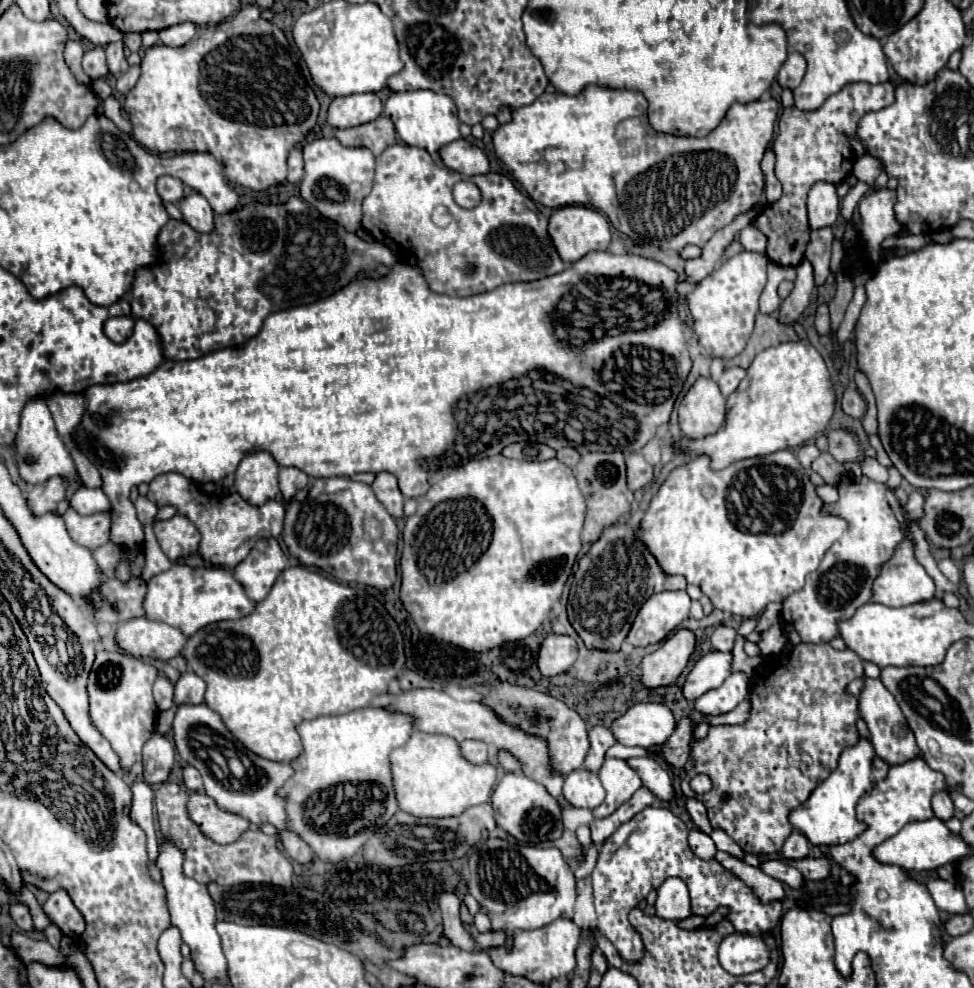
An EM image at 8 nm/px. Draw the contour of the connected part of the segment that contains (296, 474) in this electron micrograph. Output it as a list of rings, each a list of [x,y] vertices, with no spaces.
[[[280,467],[278,479],[280,479],[280,491],[286,501],[290,501],[298,489],[304,489],[308,485],[308,475],[296,467]]]

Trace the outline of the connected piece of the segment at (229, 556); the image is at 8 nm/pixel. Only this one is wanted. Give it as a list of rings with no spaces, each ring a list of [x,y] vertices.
[[[164,473],[158,475],[150,483],[148,499],[156,503],[156,507],[164,507],[166,503],[178,509],[178,515],[186,515],[192,525],[200,531],[200,547],[198,553],[204,561],[234,569],[256,545],[258,539],[264,537],[278,537],[282,533],[284,523],[284,507],[278,501],[266,501],[262,507],[254,507],[246,503],[238,493],[230,495],[210,495],[204,493],[200,487],[194,487],[194,481],[178,475],[178,473]]]

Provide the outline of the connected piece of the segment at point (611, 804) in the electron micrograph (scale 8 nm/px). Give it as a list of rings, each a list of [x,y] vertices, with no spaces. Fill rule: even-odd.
[[[606,759],[598,771],[598,777],[606,789],[606,799],[592,811],[596,819],[612,815],[632,797],[636,789],[642,787],[640,777],[626,765],[624,759]]]

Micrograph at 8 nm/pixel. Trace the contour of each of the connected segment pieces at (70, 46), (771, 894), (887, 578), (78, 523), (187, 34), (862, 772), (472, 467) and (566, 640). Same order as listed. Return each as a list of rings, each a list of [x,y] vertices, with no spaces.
[[[68,41],[66,43],[66,49],[64,49],[66,65],[70,67],[70,71],[74,73],[74,77],[76,77],[78,83],[88,85],[90,83],[90,77],[82,71],[82,65],[80,65],[82,63],[82,55],[84,55],[84,49],[82,49],[82,45],[78,41]]]
[[[718,851],[716,853],[716,861],[722,863],[728,871],[736,873],[742,881],[748,881],[748,885],[752,885],[754,893],[762,899],[762,901],[774,901],[774,899],[782,899],[784,897],[784,887],[778,879],[762,873],[758,867],[752,867],[748,863],[744,863],[738,857],[732,857],[730,853]]]
[[[904,539],[900,543],[900,549],[896,549],[896,557],[892,557],[892,561],[888,561],[888,565],[884,565],[880,577],[876,579],[872,601],[882,603],[882,605],[888,605],[888,607],[906,607],[906,605],[930,601],[934,597],[936,597],[936,585],[934,585],[932,577],[916,561],[912,543],[908,539]]]
[[[68,507],[68,511],[62,515],[62,519],[66,523],[70,537],[78,545],[82,545],[90,551],[106,545],[110,539],[110,515],[108,513],[82,517],[72,507]]]
[[[184,21],[184,23],[162,29],[160,41],[168,47],[180,47],[180,45],[186,45],[194,37],[194,33],[196,33],[196,25],[190,21]]]
[[[860,737],[856,745],[846,747],[840,755],[838,767],[818,783],[818,787],[810,793],[810,797],[790,813],[790,821],[796,829],[800,829],[812,845],[840,845],[846,841],[856,839],[860,833],[866,831],[866,823],[858,821],[856,817],[856,805],[860,797],[872,791],[872,759],[874,759],[874,747],[870,739]]]
[[[494,455],[478,461],[470,461],[462,467],[456,467],[450,471],[444,479],[434,483],[426,495],[418,499],[418,511],[406,519],[406,527],[402,531],[404,535],[404,549],[402,549],[402,559],[400,559],[400,573],[402,573],[402,585],[400,585],[400,601],[404,603],[404,609],[420,629],[420,633],[430,635],[438,641],[450,643],[454,647],[460,647],[464,651],[490,651],[494,647],[500,647],[504,643],[512,641],[522,641],[530,637],[542,621],[548,617],[552,605],[560,601],[564,585],[572,573],[572,565],[576,561],[576,555],[582,549],[580,543],[580,531],[584,523],[584,513],[586,513],[586,503],[584,497],[578,489],[576,477],[570,467],[566,467],[558,459],[548,459],[548,461],[516,461],[508,459],[504,455]]]
[[[548,635],[540,647],[538,667],[546,677],[566,673],[578,657],[578,645],[570,635]]]

